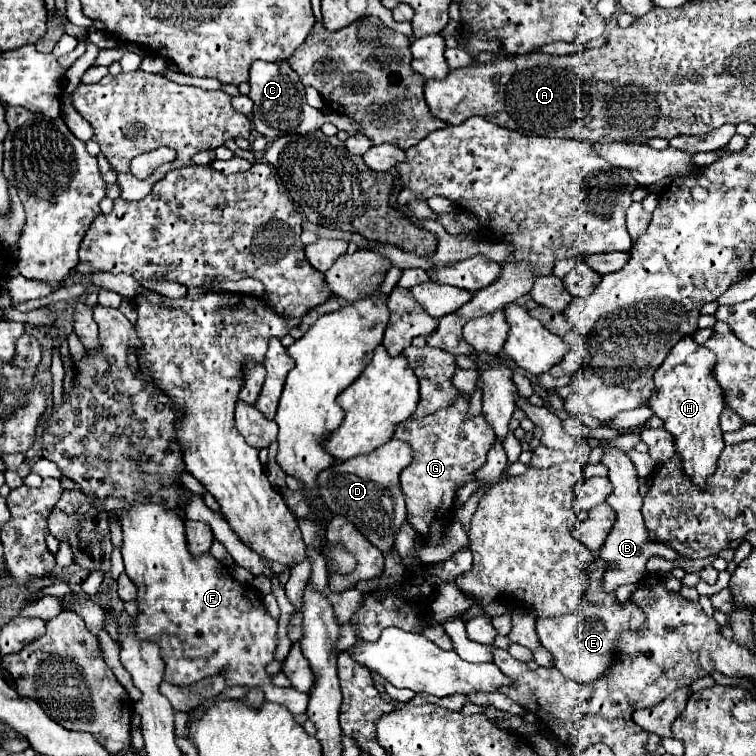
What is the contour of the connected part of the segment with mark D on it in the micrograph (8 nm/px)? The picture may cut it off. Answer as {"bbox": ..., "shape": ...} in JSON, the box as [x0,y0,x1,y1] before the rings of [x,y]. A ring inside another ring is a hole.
{"bbox":[318,438,412,552],"shape":[[[392,438],[376,452],[354,456],[352,460],[332,464],[318,476],[320,494],[332,514],[346,516],[376,548],[382,552],[392,550],[394,538],[406,520],[406,504],[400,490],[400,472],[412,462],[412,448]]]}

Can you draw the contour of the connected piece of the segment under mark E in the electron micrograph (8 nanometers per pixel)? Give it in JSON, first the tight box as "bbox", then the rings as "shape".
{"bbox":[536,558,646,684],"shape":[[[600,558],[588,562],[588,588],[582,592],[580,608],[576,608],[576,612],[554,618],[538,618],[536,622],[540,644],[554,656],[554,666],[566,678],[580,684],[598,680],[598,676],[608,672],[618,656],[618,642],[624,632],[642,632],[646,628],[646,616],[640,606],[632,602],[618,602],[614,594],[602,590],[604,568],[608,568],[608,564]]]}

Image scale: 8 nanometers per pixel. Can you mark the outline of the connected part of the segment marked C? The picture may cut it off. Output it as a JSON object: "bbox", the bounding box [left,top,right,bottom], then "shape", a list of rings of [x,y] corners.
{"bbox":[248,60,326,140],"shape":[[[256,60],[250,68],[250,94],[248,96],[254,102],[254,108],[252,108],[254,130],[268,140],[274,140],[278,136],[292,134],[292,132],[306,134],[320,128],[326,122],[320,110],[308,106],[304,98],[306,96],[304,86],[288,62],[268,64],[268,62]]]}

